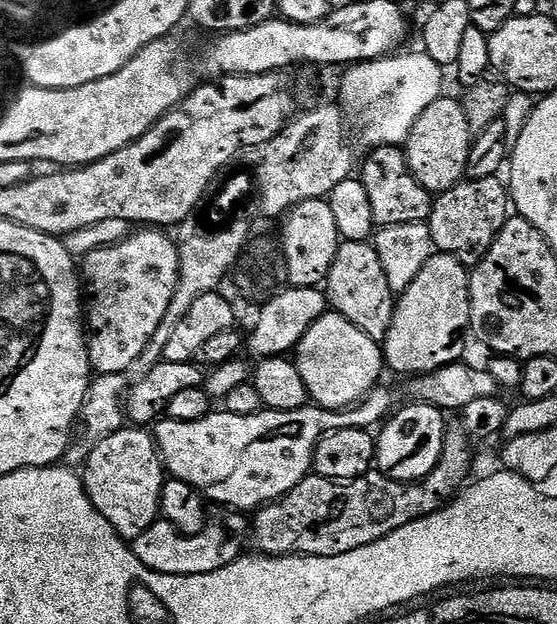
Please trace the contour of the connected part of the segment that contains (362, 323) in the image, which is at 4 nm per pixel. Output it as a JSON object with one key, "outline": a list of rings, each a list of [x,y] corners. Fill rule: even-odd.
{"outline":[[[340,242],[333,269],[329,269],[327,274],[325,292],[330,310],[357,325],[357,329],[361,329],[361,333],[369,336],[374,343],[382,344],[383,338],[389,333],[389,325],[393,325],[397,295],[389,289],[385,269],[381,269],[381,257],[377,257],[370,242]]]}

